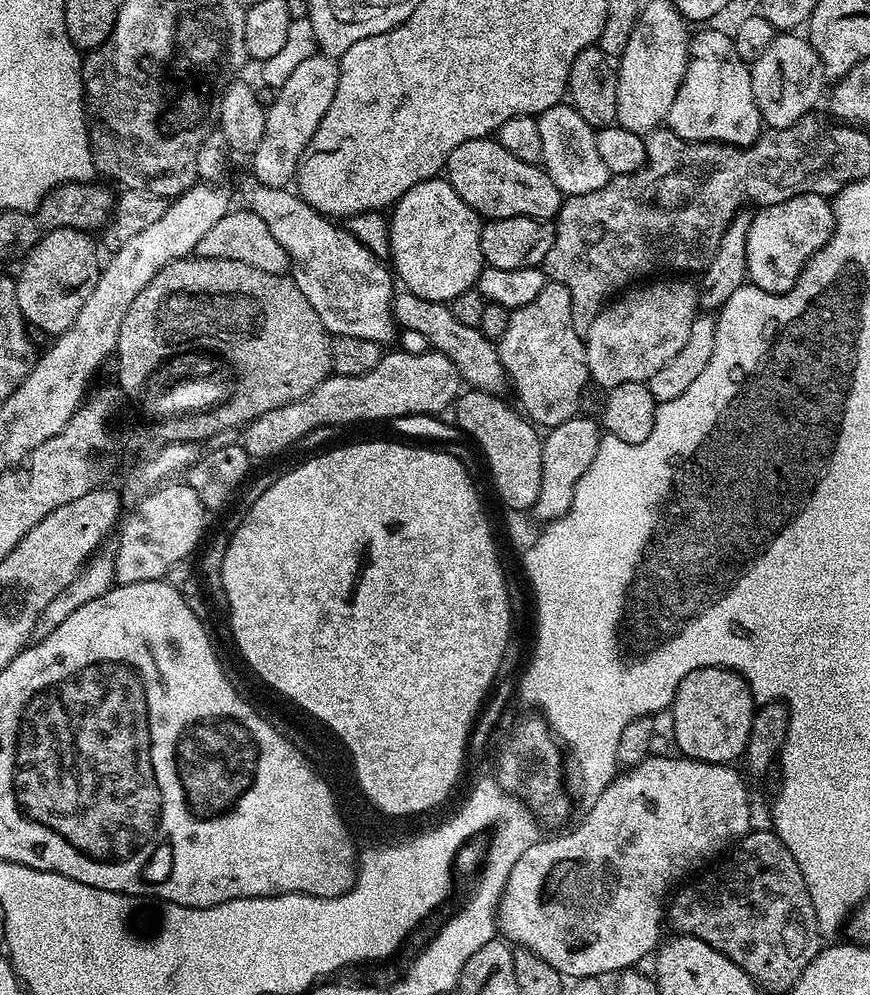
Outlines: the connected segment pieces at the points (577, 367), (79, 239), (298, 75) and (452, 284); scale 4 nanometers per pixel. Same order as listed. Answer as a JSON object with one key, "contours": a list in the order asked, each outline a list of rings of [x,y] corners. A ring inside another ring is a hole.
{"contours":[[[[548,280],[531,302],[511,309],[511,314],[510,326],[498,341],[502,366],[514,392],[516,388],[523,415],[541,429],[557,428],[580,412],[580,392],[590,382],[584,337],[574,330],[570,290]]],[[[59,228],[50,234],[41,236],[39,242],[28,251],[19,265],[20,273],[15,273],[16,297],[18,306],[22,310],[25,320],[33,329],[45,332],[48,338],[61,336],[63,332],[78,318],[78,310],[82,310],[82,305],[86,303],[86,298],[94,291],[94,286],[98,286],[102,260],[96,257],[96,244],[91,235],[78,228]]],[[[323,54],[311,56],[294,69],[294,74],[290,74],[273,95],[276,97],[272,105],[270,102],[266,108],[266,130],[262,133],[262,142],[258,142],[250,154],[250,172],[260,184],[288,188],[295,181],[302,150],[306,150],[310,138],[314,138],[314,130],[318,130],[318,122],[322,122],[326,110],[330,110],[330,102],[334,102],[339,69],[339,63],[333,57]]],[[[433,178],[410,186],[410,190],[392,205],[388,220],[390,264],[399,283],[401,280],[404,283],[401,285],[418,294],[418,298],[439,304],[451,302],[458,294],[475,288],[480,271],[486,266],[481,227],[482,217],[462,202],[447,179]]]]}

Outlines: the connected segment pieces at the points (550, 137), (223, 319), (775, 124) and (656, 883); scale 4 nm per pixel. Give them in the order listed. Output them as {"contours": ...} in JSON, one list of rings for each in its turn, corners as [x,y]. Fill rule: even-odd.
{"contours":[[[[561,102],[550,106],[550,110],[541,112],[536,117],[536,121],[538,122],[538,135],[542,137],[542,167],[554,182],[554,186],[558,186],[561,194],[565,197],[590,194],[590,190],[602,190],[602,186],[606,186],[606,182],[610,179],[610,173],[606,170],[606,165],[602,163],[602,158],[598,154],[596,132],[572,109],[571,103]]],[[[193,254],[158,270],[138,298],[130,302],[126,318],[122,318],[122,330],[118,330],[114,353],[115,383],[120,390],[136,388],[144,380],[144,372],[152,368],[160,356],[167,356],[174,347],[183,349],[189,344],[202,344],[227,352],[240,370],[239,391],[223,404],[199,412],[185,412],[175,421],[176,432],[180,435],[177,437],[182,438],[185,444],[199,445],[200,440],[212,440],[231,428],[243,429],[262,414],[308,396],[310,390],[314,390],[314,386],[322,383],[332,372],[332,341],[333,337],[325,330],[314,306],[306,302],[306,294],[298,290],[291,275],[266,274],[266,270],[246,266],[246,262],[202,258]]],[[[778,34],[774,42],[750,65],[754,102],[768,128],[789,128],[813,111],[824,92],[826,77],[818,54],[800,34]]],[[[679,754],[651,755],[638,766],[613,776],[606,790],[602,790],[602,794],[591,801],[589,808],[592,809],[585,814],[584,821],[577,828],[572,828],[561,836],[552,836],[549,840],[537,840],[534,846],[530,846],[530,850],[526,850],[526,854],[522,854],[522,858],[518,858],[518,862],[514,862],[514,870],[510,870],[510,878],[506,878],[506,886],[498,905],[498,928],[503,939],[513,945],[529,948],[534,954],[538,954],[538,958],[546,958],[546,962],[550,962],[550,966],[554,966],[554,970],[558,970],[565,978],[604,978],[607,977],[607,972],[619,974],[625,970],[632,970],[639,965],[636,964],[639,960],[644,960],[647,956],[649,959],[661,943],[660,923],[665,923],[666,897],[673,891],[674,885],[683,881],[689,874],[695,873],[695,868],[703,860],[710,859],[715,852],[723,853],[729,845],[747,836],[750,831],[748,823],[752,820],[752,808],[748,805],[748,788],[744,785],[745,777],[740,777],[734,769],[735,767],[727,764],[690,760],[687,756]]]]}

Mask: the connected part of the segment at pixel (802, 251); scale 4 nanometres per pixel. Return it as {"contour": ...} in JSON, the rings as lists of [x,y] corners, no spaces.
{"contour":[[[798,194],[786,202],[765,204],[753,215],[746,236],[748,280],[756,288],[777,294],[791,293],[804,267],[834,235],[834,214],[829,197]]]}

